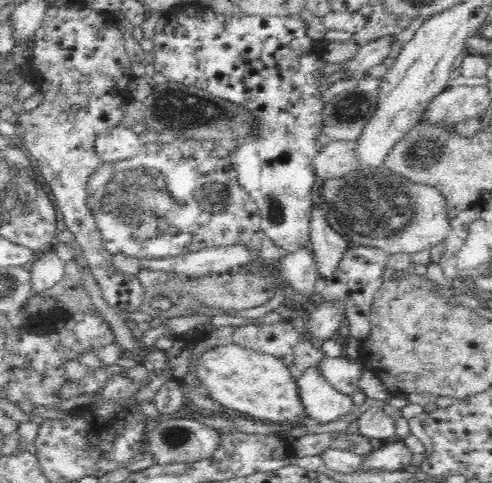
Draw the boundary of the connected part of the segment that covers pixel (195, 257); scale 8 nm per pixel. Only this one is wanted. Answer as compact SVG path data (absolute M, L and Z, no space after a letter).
M222 247L166 258L138 258L138 266L145 270L176 272L178 276L200 277L210 273L224 273L236 267L248 267L250 255L242 247Z

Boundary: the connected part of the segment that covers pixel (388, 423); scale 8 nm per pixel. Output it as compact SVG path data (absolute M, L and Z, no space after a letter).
M372 404L360 410L360 416L356 420L356 430L369 439L378 438L391 441L400 437L393 420L379 406Z

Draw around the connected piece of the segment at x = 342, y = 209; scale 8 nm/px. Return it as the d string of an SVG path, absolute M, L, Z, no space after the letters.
M385 166L370 168L370 170L354 168L343 178L325 180L319 186L326 204L333 212L335 224L351 245L378 248L387 255L396 252L411 255L424 250L437 252L450 232L450 221L446 219L447 207L444 195L432 185L417 180L412 182L400 174L389 171Z

